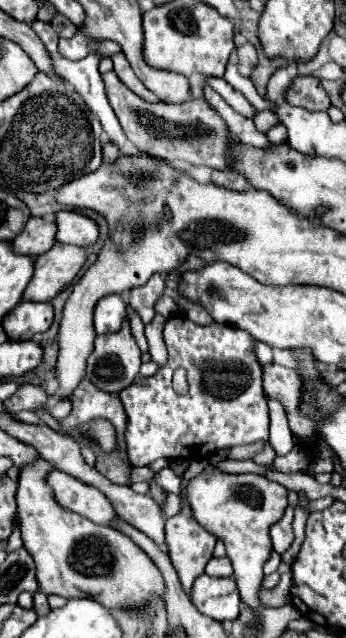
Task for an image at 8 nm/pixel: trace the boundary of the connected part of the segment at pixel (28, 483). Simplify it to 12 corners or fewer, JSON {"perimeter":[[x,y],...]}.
{"perimeter":[[42,458],[16,506],[38,588],[138,608],[162,574],[128,536],[64,510]]}

